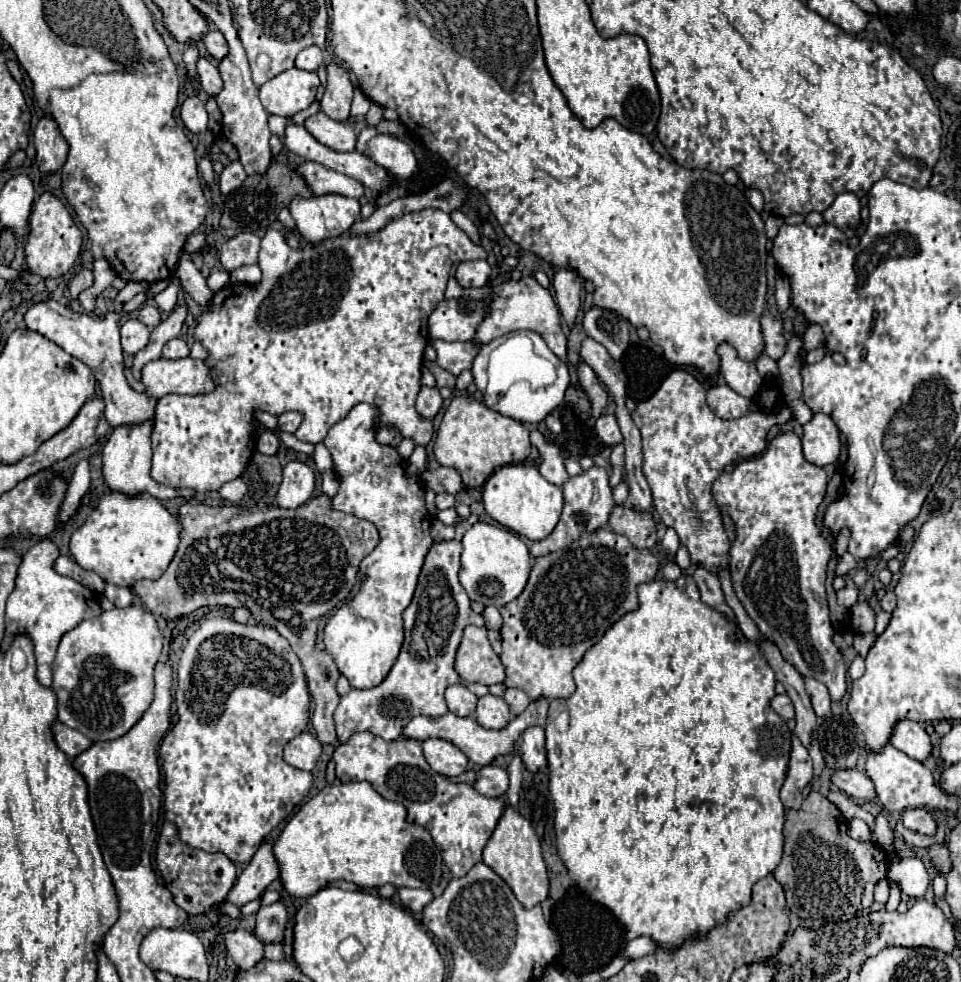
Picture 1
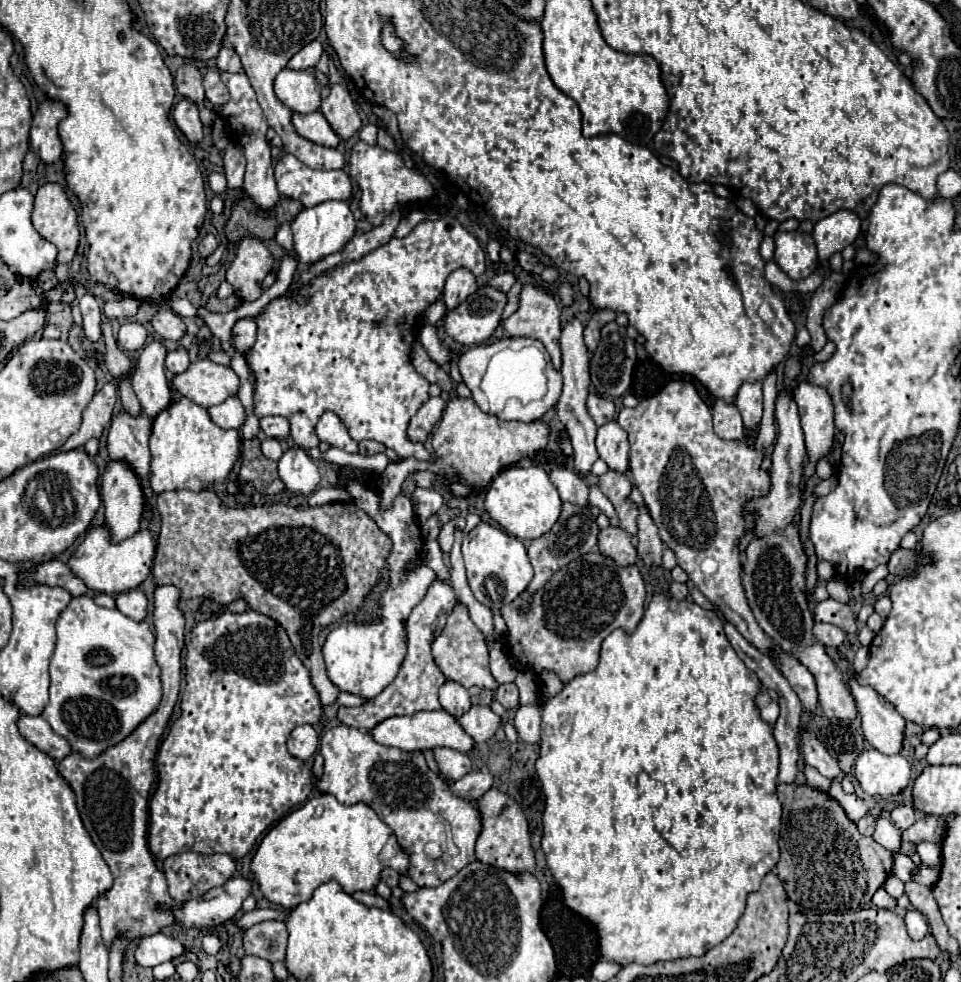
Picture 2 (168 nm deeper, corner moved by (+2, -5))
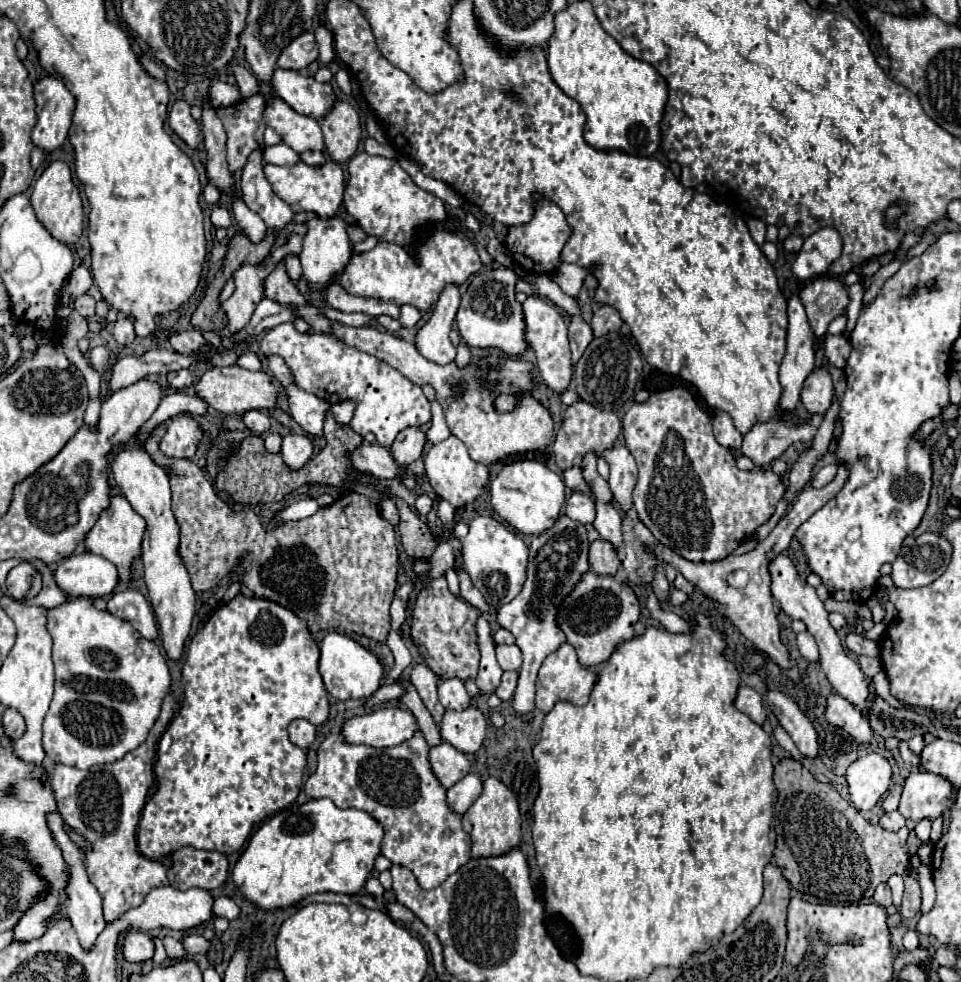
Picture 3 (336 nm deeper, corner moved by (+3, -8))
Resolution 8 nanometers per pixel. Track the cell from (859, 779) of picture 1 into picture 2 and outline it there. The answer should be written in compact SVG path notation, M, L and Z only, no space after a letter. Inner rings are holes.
M804 730L800 744L802 744L802 758L808 766L816 768L828 780L836 780L836 778L842 776L842 770L838 768L838 762L826 752L826 748L814 738L812 732Z

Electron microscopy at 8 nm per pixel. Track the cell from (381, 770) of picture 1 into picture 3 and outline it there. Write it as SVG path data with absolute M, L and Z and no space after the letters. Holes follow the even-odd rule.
M419 729L417 735L413 735L413 739L407 739L397 747L385 747L385 749L367 747L367 745L349 745L345 743L343 735L327 735L317 751L319 755L317 771L315 775L309 775L303 791L309 799L327 797L339 809L351 807L351 809L367 811L373 819L379 821L379 825L385 831L381 843L381 855L385 855L395 865L409 867L423 889L435 889L469 861L471 839L461 827L461 815L449 811L445 803L445 789L435 779L427 753L429 753L429 745Z

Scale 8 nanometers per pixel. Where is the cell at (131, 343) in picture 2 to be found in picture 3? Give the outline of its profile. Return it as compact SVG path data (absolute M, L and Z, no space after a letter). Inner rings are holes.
M117 319L115 325L113 325L113 337L115 337L115 341L117 341L121 347L133 343L133 339L135 339L133 323L131 323L129 319Z

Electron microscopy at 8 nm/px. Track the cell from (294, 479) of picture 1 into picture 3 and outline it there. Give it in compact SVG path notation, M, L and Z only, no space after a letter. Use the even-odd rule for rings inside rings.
M289 433L283 439L283 447L281 447L281 455L283 461L291 467L291 469L301 469L313 455L313 439L309 439L309 435L295 435Z

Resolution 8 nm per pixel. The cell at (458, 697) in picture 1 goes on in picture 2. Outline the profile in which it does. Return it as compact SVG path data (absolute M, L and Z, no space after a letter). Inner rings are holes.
M448 680L446 684L442 684L442 688L438 690L438 698L440 698L442 708L446 712L450 712L454 718L460 718L464 712L470 710L468 690L464 686L460 686L458 682Z

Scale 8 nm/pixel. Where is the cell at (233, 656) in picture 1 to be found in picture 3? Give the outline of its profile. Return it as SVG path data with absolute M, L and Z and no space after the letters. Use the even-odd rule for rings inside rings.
M239 593L233 597L227 605L219 607L209 621L203 625L203 629L197 631L197 635L191 639L189 649L187 649L187 659L183 663L181 671L181 681L185 683L185 699L181 705L179 715L169 723L167 731L163 733L159 741L159 751L157 751L157 763L155 763L155 775L159 779L159 791L151 797L151 801L143 809L143 817L137 827L137 849L141 855L149 859L161 859L167 853L177 851L179 847L191 845L195 849L207 849L207 851L219 851L219 853L233 853L241 849L251 831L255 831L265 819L275 815L277 811L285 809L291 805L303 785L303 773L305 773L305 749L293 745L287 735L287 727L293 719L305 717L313 725L321 725L327 715L329 715L329 701L327 701L327 691L323 687L323 679L319 675L319 645L313 639L313 635L307 629L305 619L293 615L287 607L281 607L279 603L273 603L269 599L257 599L257 597L245 597Z

